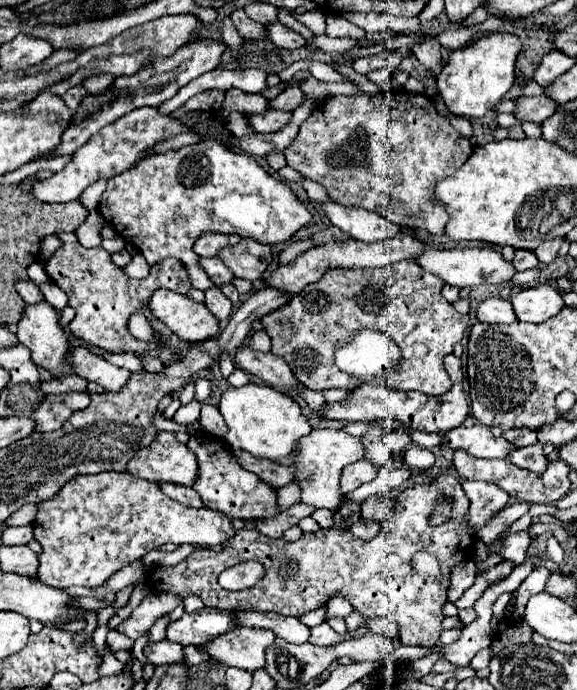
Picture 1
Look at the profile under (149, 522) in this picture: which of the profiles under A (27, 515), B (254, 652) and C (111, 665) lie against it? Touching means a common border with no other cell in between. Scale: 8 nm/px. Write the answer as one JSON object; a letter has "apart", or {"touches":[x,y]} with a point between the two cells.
{"A":{"touches":[35,514]},"B":"apart","C":"apart"}

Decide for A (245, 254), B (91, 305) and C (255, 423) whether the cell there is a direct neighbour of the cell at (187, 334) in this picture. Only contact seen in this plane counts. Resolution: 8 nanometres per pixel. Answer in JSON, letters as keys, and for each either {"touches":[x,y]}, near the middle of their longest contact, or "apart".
{"A":"apart","B":{"touches":[168,290]},"C":"apart"}

